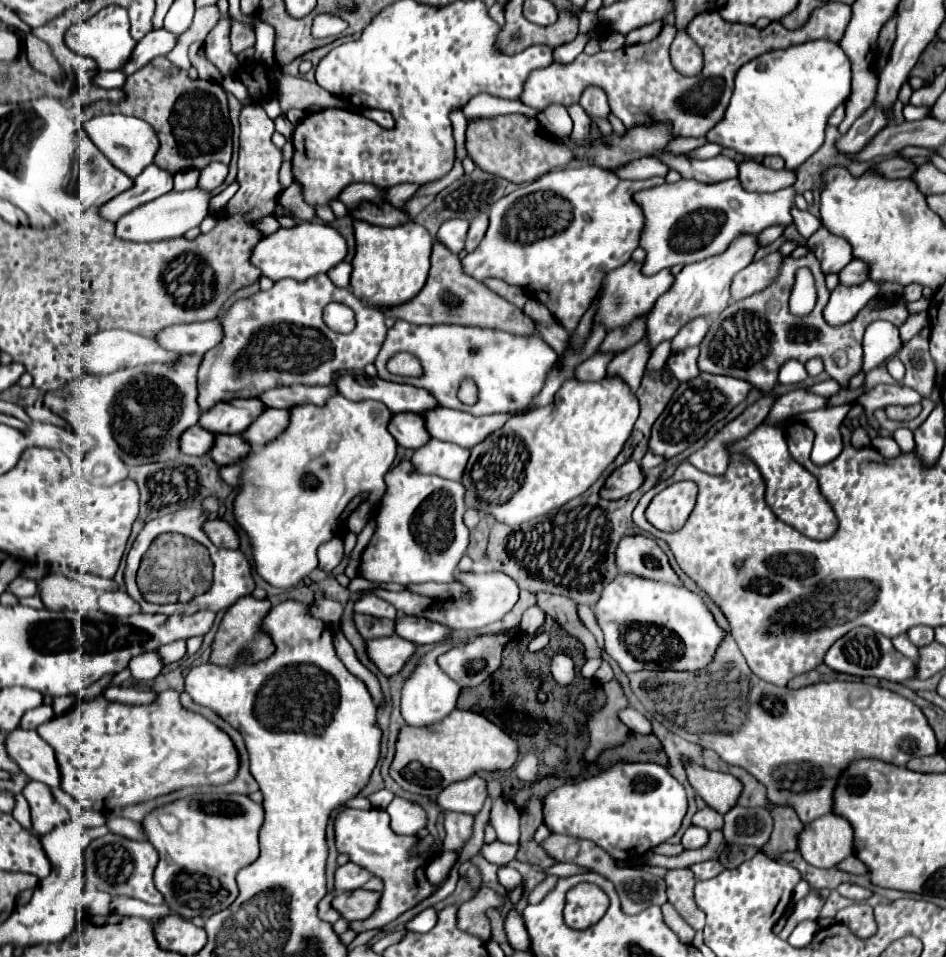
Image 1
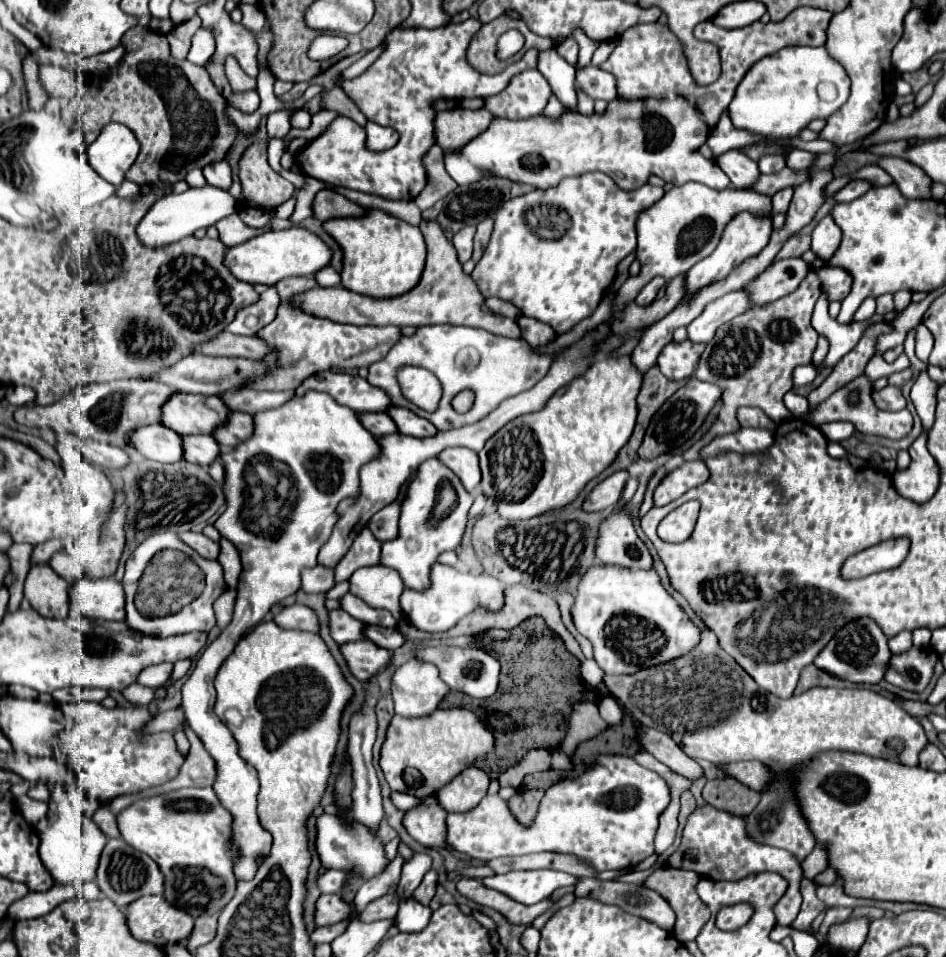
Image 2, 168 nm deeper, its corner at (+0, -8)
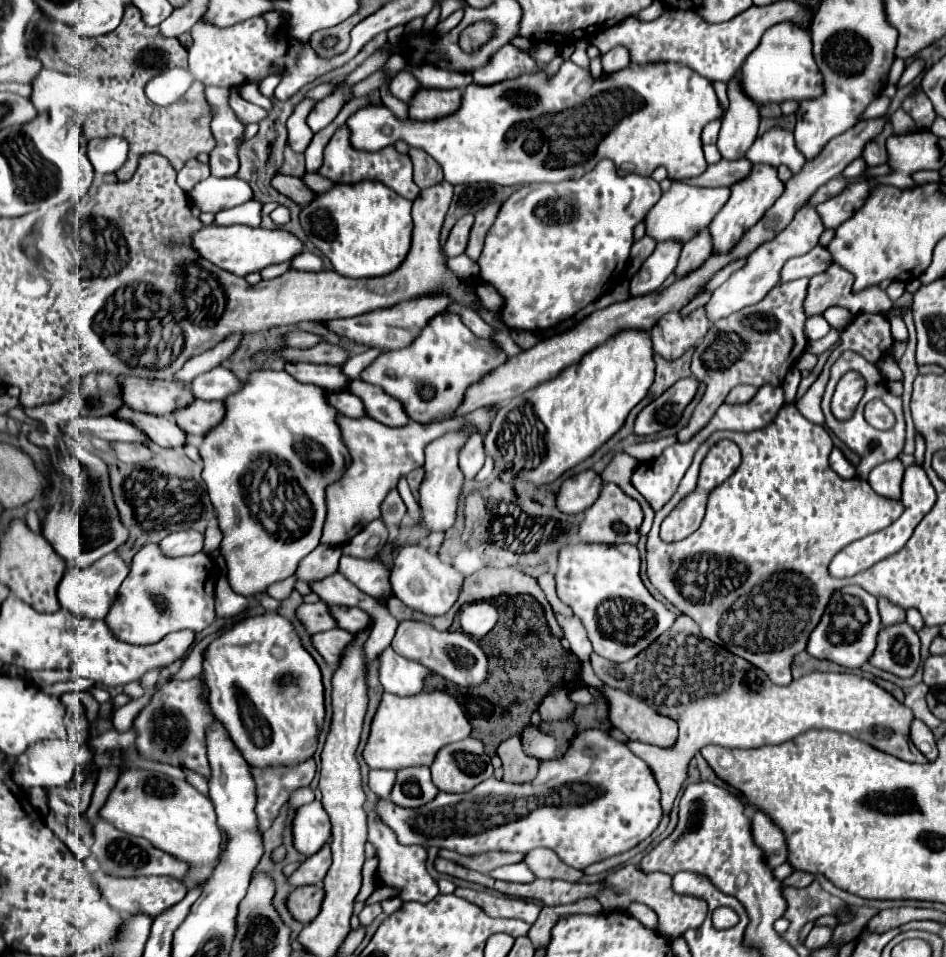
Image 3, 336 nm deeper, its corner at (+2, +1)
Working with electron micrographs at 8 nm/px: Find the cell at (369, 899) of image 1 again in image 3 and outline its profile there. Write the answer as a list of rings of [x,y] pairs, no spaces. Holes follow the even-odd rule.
[[[308,885],[308,887],[296,887],[288,899],[286,899],[286,907],[290,911],[290,915],[300,921],[302,925],[306,925],[308,921],[312,921],[318,911],[320,911],[320,903],[322,903],[322,895],[324,889],[320,885]]]

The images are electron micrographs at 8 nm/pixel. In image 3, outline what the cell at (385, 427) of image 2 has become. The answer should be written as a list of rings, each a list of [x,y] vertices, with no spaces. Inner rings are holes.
[[[326,391],[326,401],[332,405],[340,415],[346,417],[364,417],[364,405],[360,399],[350,395],[350,391]]]

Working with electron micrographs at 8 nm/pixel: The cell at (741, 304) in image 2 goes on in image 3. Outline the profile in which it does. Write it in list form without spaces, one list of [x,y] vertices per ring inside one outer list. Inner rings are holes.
[[[814,207],[798,209],[792,223],[784,231],[780,231],[770,243],[762,243],[762,247],[752,251],[748,255],[746,263],[738,271],[734,271],[718,289],[714,289],[712,299],[706,305],[708,319],[714,323],[714,321],[718,321],[718,319],[722,319],[730,313],[736,313],[736,311],[740,311],[748,305],[754,305],[762,297],[766,297],[766,293],[780,283],[780,271],[782,271],[784,263],[788,259],[800,257],[800,255],[808,253],[812,247],[816,247],[818,239],[824,231],[826,231],[826,227],[824,227],[824,223],[822,223],[822,219],[820,219],[820,215],[816,213]]]

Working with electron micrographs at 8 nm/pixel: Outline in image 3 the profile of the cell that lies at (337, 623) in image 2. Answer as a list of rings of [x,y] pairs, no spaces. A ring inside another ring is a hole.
[[[318,601],[314,605],[306,605],[302,603],[296,609],[296,617],[300,619],[300,623],[304,625],[304,629],[308,633],[320,633],[320,631],[328,631],[334,629],[334,619],[330,619],[328,615],[328,605]]]

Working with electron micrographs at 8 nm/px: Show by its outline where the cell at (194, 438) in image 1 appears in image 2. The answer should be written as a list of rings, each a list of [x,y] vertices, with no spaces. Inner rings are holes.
[[[160,424],[136,430],[130,436],[130,444],[140,456],[148,460],[178,462],[184,458],[182,436],[172,428],[164,428]]]

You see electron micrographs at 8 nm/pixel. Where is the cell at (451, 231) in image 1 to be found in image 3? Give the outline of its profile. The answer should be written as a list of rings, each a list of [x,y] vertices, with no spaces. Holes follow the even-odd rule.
[[[464,215],[456,221],[456,225],[450,231],[450,237],[444,245],[444,255],[446,257],[456,257],[460,253],[464,253],[466,243],[468,243],[468,235],[474,223],[474,215]]]

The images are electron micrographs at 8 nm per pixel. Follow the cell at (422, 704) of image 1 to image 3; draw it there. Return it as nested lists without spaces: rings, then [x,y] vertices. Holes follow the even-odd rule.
[[[392,647],[380,653],[378,661],[380,661],[378,673],[380,673],[380,683],[384,691],[402,695],[402,697],[420,693],[424,687],[424,677],[430,673],[428,667],[422,667],[416,661],[404,659]]]

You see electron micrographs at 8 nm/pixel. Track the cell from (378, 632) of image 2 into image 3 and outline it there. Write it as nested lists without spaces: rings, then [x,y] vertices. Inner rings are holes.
[[[330,605],[330,615],[334,617],[334,621],[336,621],[336,625],[340,629],[350,631],[352,635],[358,633],[358,631],[362,631],[362,629],[366,629],[372,623],[370,615],[366,615],[366,611],[362,611],[358,607],[338,607],[338,605]]]

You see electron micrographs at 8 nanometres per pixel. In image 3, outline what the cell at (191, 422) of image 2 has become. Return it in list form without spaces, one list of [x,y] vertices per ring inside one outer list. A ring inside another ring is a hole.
[[[136,375],[118,377],[122,401],[128,407],[138,411],[154,413],[154,415],[170,415],[174,407],[186,405],[194,401],[190,389],[184,385],[178,387],[174,381],[158,381],[158,379],[142,379]]]

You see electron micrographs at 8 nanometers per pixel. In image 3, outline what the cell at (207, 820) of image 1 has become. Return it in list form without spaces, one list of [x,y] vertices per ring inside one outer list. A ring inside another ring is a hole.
[[[126,767],[110,791],[104,807],[98,813],[120,831],[148,839],[154,847],[192,865],[186,885],[206,883],[220,855],[220,829],[216,825],[214,805],[200,795],[190,783],[172,779],[158,771]]]

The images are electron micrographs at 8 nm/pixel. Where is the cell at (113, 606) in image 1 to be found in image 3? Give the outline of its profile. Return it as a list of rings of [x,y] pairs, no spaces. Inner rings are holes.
[[[118,553],[112,555],[104,555],[102,559],[98,559],[98,563],[92,563],[86,569],[68,569],[68,573],[62,577],[60,585],[58,585],[58,601],[60,607],[68,609],[70,613],[78,615],[78,617],[88,617],[88,619],[104,619],[110,603],[114,601],[114,595],[118,593],[122,581],[128,577],[130,567],[120,559]]]

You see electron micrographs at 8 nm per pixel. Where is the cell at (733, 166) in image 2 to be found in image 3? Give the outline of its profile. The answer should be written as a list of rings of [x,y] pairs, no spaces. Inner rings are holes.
[[[740,73],[726,83],[728,109],[722,117],[722,129],[718,135],[718,149],[724,159],[740,159],[758,137],[760,113],[758,105],[742,91]]]

